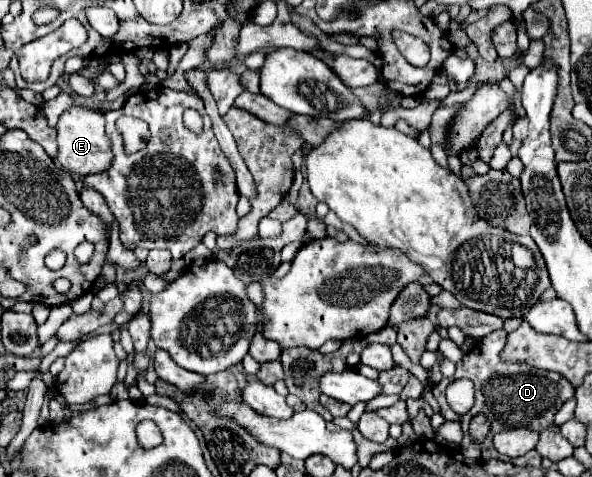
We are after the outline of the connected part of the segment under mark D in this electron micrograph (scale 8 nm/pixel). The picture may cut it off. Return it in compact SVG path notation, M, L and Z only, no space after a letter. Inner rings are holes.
M498 329L498 331L492 331L490 335L486 335L470 353L466 353L464 361L460 361L456 367L456 375L452 379L444 379L440 385L436 385L432 389L436 401L440 403L440 413L448 419L448 421L454 421L454 419L460 419L462 421L462 431L464 431L464 439L460 443L460 453L464 457L474 457L478 459L478 451L480 451L480 457L482 459L490 459L490 457L496 457L496 459L502 459L502 455L494 449L492 445L492 435L500 433L500 431L510 431L510 429L518 429L518 427L528 427L528 429L534 429L534 431L544 431L548 425L552 425L552 419L554 419L554 413L568 401L574 397L574 387L570 381L566 381L562 375L558 373L552 373L552 371L544 371L544 369L534 369L534 367L528 367L528 365L520 365L520 363L504 363L498 353L502 351L504 347L504 341L506 341L506 331L504 329ZM460 377L466 377L474 383L476 387L476 403L474 407L464 415L464 417L458 417L450 405L446 403L446 385L460 379ZM484 411L486 417L492 421L492 431L490 435L484 439L482 445L476 445L470 441L470 435L468 435L468 423L472 419L472 415Z

